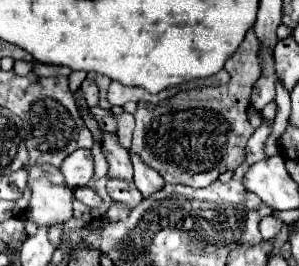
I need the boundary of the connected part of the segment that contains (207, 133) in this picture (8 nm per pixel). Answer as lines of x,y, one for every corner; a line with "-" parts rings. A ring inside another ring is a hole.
253,29
247,33
237,53
225,63
225,69
231,73
231,81
217,91
205,91
203,97
183,97
181,93
157,105
137,105
137,111
133,113
137,125
133,131
131,153
155,169
167,183
207,187
217,181
223,171
233,171
241,159
245,159
247,139
255,131
249,125
245,109
249,105
251,89
261,75

